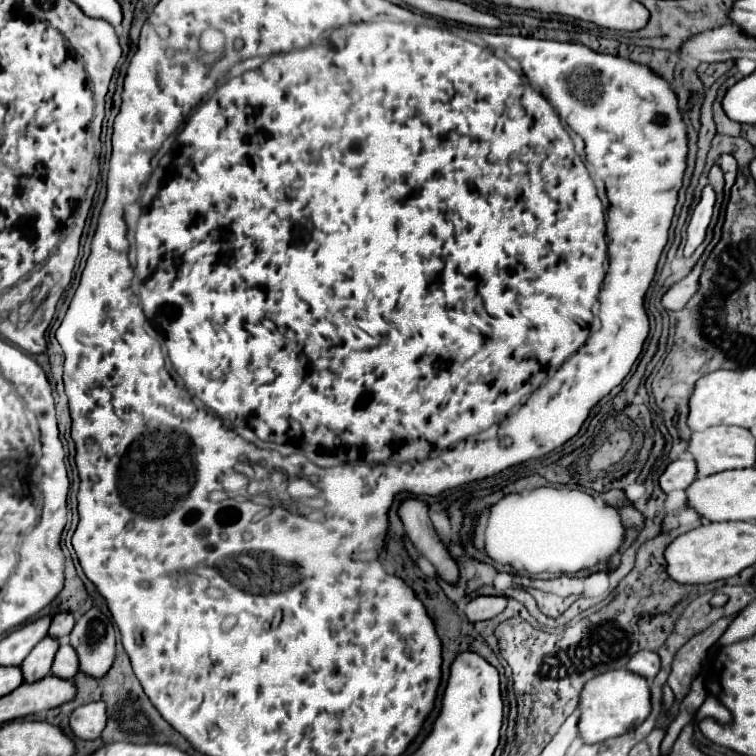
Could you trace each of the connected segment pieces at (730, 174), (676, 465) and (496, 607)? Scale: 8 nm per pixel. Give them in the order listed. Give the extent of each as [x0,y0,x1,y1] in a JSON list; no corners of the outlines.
[[721,155,737,197],[659,459,697,493],[465,595,507,623]]

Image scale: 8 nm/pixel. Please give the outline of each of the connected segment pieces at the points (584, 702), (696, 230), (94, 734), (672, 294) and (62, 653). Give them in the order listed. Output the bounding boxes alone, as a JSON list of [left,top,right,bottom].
[[579,669,651,743],[685,185,715,257],[71,701,107,741],[663,259,703,311],[51,643,79,679]]

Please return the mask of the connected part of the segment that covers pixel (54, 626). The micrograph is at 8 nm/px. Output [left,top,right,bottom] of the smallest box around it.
[49,611,75,637]

